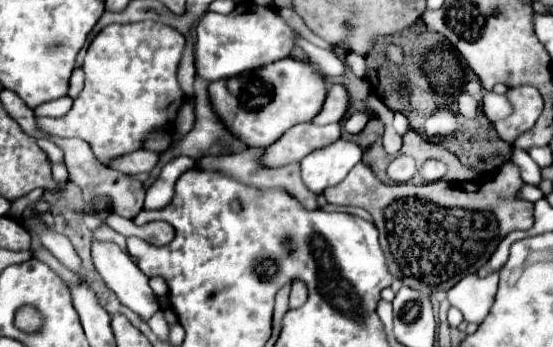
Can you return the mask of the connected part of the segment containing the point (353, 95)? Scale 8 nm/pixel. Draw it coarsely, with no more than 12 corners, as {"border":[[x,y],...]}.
{"border":[[350,70],[334,82],[344,84],[350,92],[346,118],[366,108],[370,86]]}

